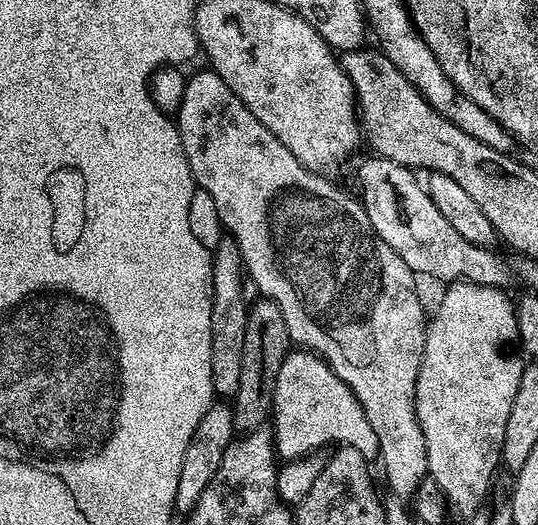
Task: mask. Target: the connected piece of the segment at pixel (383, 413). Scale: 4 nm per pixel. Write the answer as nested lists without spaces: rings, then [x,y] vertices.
[[[204,67],[200,73],[190,74],[186,78],[184,97],[181,99],[177,112],[177,124],[181,147],[187,156],[191,173],[195,177],[195,184],[198,188],[209,192],[210,198],[217,205],[220,223],[223,224],[224,230],[230,234],[241,251],[243,268],[250,284],[252,281],[263,292],[260,294],[266,300],[277,303],[281,307],[281,315],[285,315],[285,327],[289,327],[292,342],[298,348],[318,353],[324,363],[335,372],[337,379],[341,379],[353,391],[353,395],[357,395],[357,403],[361,403],[361,407],[365,411],[365,419],[369,419],[369,424],[377,435],[378,460],[383,461],[383,473],[387,476],[387,485],[391,488],[390,492],[398,498],[414,498],[421,482],[428,480],[429,477],[425,435],[421,431],[421,423],[417,419],[417,411],[415,410],[415,380],[421,371],[421,359],[427,338],[428,323],[428,318],[423,317],[423,301],[419,298],[418,291],[415,290],[417,274],[408,267],[405,259],[401,259],[401,255],[397,255],[397,251],[393,251],[393,247],[389,247],[389,243],[385,243],[385,239],[376,235],[375,228],[369,223],[367,213],[363,209],[362,200],[355,198],[354,201],[345,190],[338,189],[333,182],[327,181],[331,179],[318,173],[311,173],[304,165],[297,163],[297,159],[293,159],[293,151],[289,151],[289,147],[285,147],[285,143],[281,143],[281,139],[277,139],[273,135],[273,131],[269,131],[259,122],[257,115],[253,115],[253,111],[249,111],[249,107],[245,107],[245,103],[241,103],[241,99],[237,99],[237,95],[233,95],[231,88],[215,74],[214,69]]]

